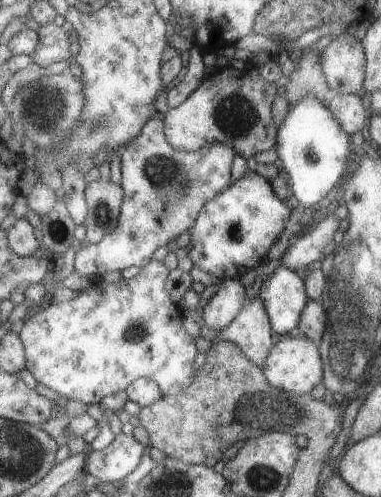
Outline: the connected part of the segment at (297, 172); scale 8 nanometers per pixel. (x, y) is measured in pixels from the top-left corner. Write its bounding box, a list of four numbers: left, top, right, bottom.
[276,97,350,209]

